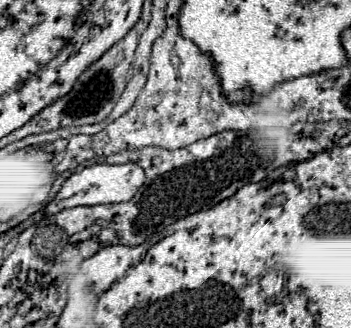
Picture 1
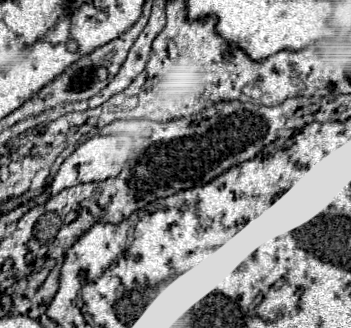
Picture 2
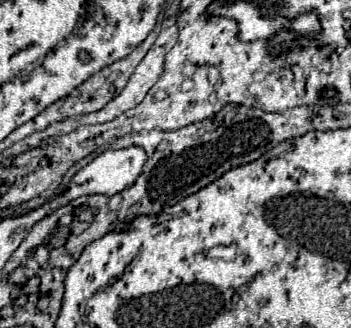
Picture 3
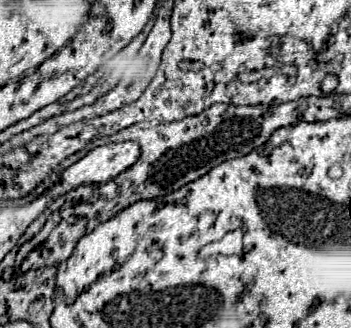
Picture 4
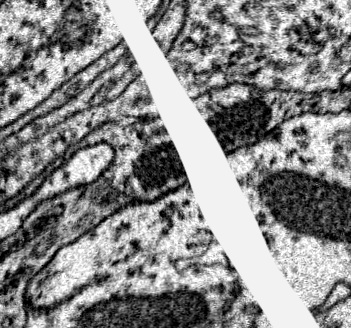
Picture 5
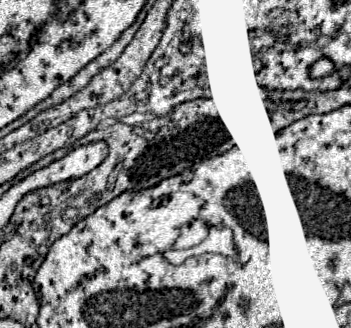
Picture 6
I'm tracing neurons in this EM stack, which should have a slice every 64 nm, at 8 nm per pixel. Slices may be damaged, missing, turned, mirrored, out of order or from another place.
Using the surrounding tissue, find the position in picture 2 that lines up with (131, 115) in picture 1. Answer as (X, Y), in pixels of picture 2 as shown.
(127, 94)

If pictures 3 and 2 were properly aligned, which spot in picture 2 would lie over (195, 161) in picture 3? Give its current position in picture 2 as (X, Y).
(184, 150)

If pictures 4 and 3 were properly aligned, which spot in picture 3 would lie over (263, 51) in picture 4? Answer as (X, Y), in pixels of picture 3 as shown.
(269, 46)

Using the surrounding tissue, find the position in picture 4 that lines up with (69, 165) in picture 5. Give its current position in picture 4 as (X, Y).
(81, 159)

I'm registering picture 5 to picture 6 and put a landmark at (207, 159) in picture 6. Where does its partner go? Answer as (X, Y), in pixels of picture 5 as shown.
(237, 142)

